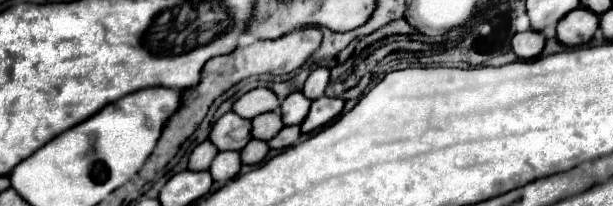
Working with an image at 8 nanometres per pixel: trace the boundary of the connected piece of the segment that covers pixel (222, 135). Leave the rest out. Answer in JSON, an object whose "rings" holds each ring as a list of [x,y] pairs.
{"rings":[[[228,112],[212,126],[210,140],[218,150],[242,150],[252,140],[250,126],[250,120]]]}

